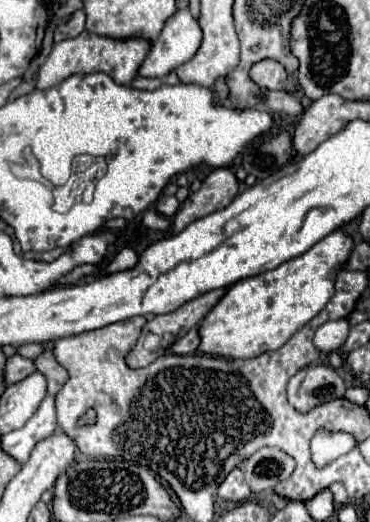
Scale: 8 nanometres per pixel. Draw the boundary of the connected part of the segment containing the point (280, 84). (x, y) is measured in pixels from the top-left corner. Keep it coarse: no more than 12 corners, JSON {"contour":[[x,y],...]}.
{"contour":[[263,59],[251,67],[251,79],[265,89],[285,89],[287,71]]}

